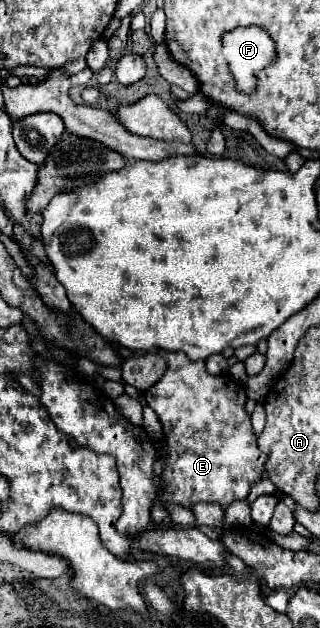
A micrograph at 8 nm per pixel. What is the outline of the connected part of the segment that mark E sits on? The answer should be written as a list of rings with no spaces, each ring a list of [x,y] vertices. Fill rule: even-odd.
[[[159,350],[169,362],[165,376],[147,390],[147,404],[157,412],[165,442],[169,446],[169,452],[165,456],[165,470],[163,470],[163,484],[161,492],[157,496],[157,502],[153,504],[151,516],[155,524],[167,524],[169,516],[165,512],[165,502],[175,502],[179,506],[191,508],[197,502],[219,502],[223,508],[227,508],[231,502],[247,498],[251,486],[263,478],[265,474],[265,462],[267,456],[259,452],[257,436],[251,430],[251,418],[245,412],[247,395],[245,386],[237,384],[229,376],[213,376],[207,372],[205,362],[197,360],[191,362],[183,352],[163,352]]]

